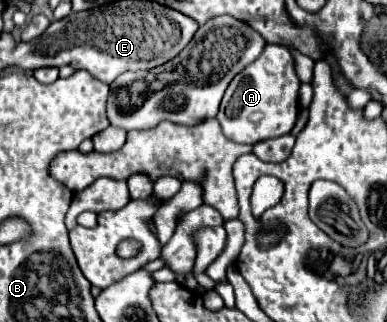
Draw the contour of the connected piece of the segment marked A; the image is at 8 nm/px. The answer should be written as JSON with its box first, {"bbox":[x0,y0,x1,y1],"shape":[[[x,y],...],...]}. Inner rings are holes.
{"bbox":[217,44,301,144],"shape":[[[267,44],[263,54],[245,70],[241,70],[225,90],[217,114],[223,134],[239,144],[255,144],[289,134],[299,114],[299,86],[301,80],[295,72],[291,52],[285,46]]]}

